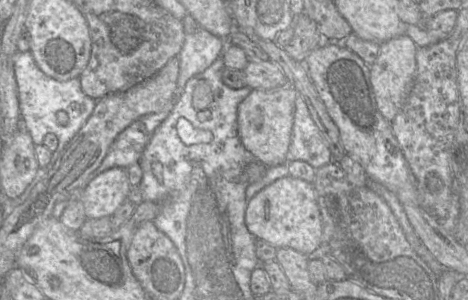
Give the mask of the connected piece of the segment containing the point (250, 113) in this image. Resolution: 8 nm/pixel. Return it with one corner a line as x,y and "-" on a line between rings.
290,84
270,90
252,89
238,105
237,125
240,140
245,149
267,167
287,162
286,154
291,141
297,95
298,92

